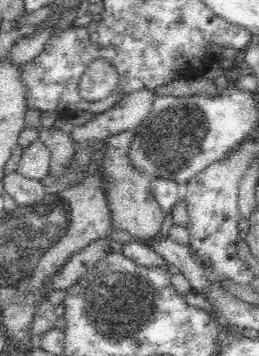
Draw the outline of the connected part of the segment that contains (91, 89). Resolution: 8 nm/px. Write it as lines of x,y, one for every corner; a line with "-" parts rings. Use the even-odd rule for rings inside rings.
98,58
86,68
86,74
78,84
78,93
88,102
102,101
118,87
118,84
119,75
113,66

